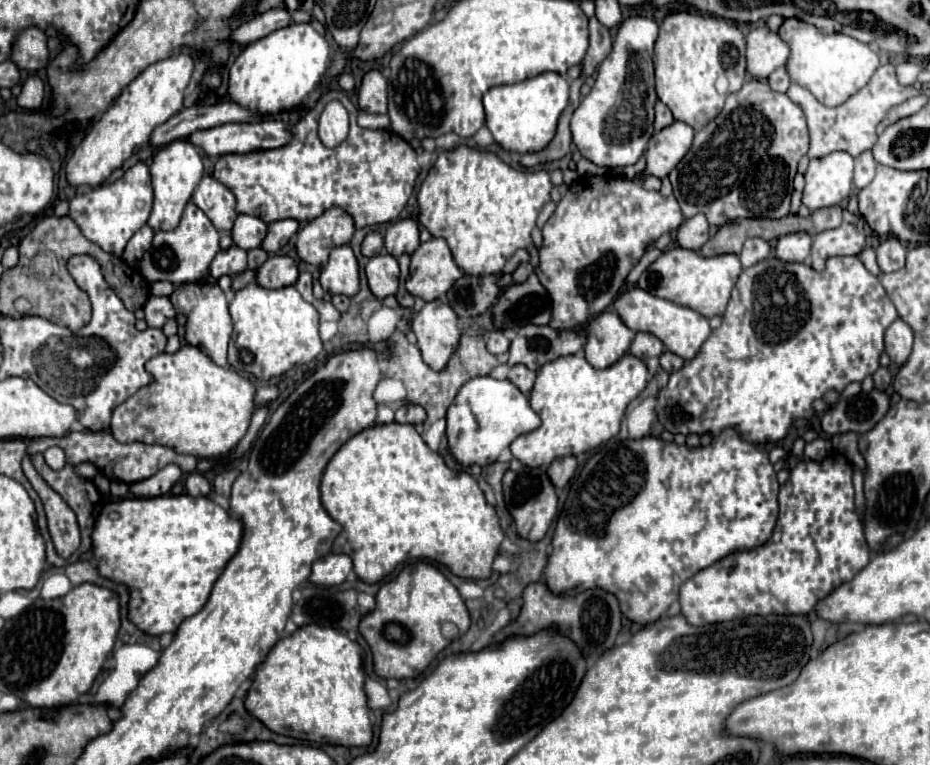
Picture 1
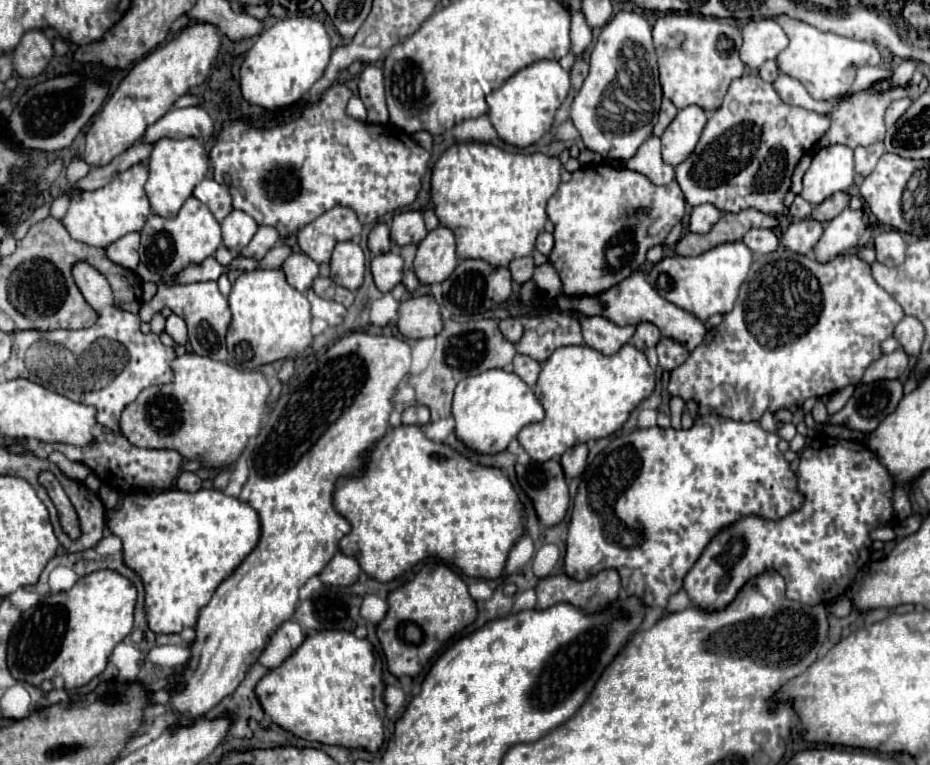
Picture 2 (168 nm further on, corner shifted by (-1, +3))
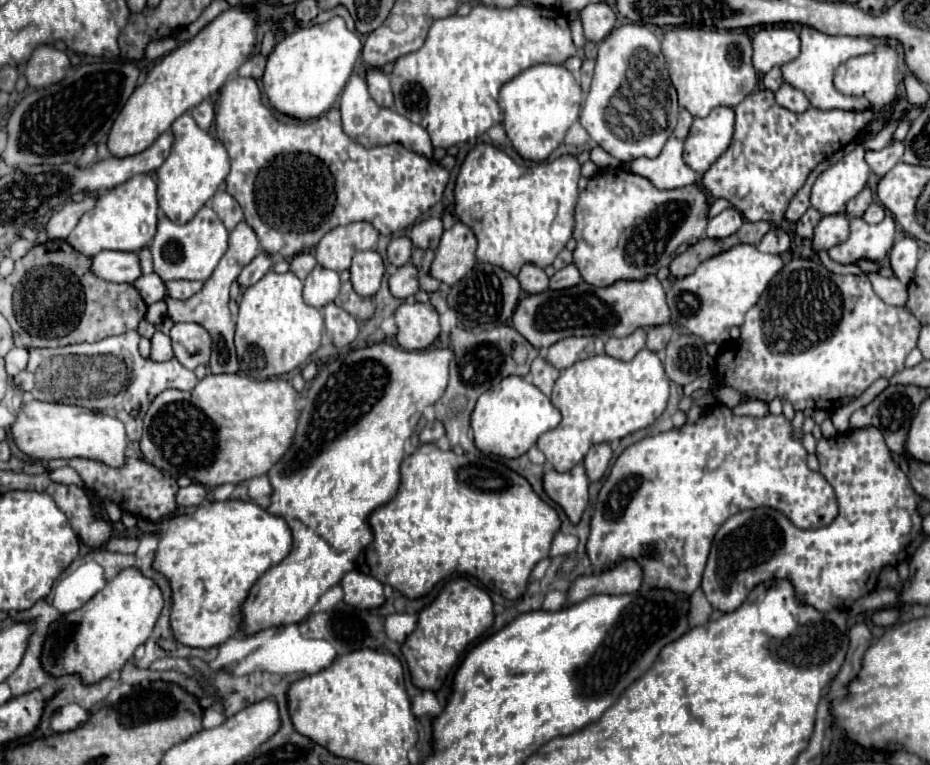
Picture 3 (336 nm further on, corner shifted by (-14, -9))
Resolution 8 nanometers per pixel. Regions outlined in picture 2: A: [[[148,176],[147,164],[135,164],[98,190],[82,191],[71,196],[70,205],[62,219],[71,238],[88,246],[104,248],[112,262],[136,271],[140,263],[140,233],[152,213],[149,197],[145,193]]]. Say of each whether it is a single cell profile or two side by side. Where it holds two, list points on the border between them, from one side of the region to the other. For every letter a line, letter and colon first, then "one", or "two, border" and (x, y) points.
A: two, border (140, 232), (131, 231), (125, 233), (104, 248)

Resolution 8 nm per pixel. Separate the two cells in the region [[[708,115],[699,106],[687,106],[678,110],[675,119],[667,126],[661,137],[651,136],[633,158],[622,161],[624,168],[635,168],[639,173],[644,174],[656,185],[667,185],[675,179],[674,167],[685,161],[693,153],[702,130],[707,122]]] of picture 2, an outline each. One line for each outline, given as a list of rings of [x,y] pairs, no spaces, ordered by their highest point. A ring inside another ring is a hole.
[[[687,106],[678,110],[675,119],[660,137],[663,162],[676,167],[693,153],[708,115],[699,106]]]
[[[649,137],[633,158],[622,163],[624,168],[635,168],[656,185],[667,185],[675,179],[674,167],[662,160],[660,137]]]

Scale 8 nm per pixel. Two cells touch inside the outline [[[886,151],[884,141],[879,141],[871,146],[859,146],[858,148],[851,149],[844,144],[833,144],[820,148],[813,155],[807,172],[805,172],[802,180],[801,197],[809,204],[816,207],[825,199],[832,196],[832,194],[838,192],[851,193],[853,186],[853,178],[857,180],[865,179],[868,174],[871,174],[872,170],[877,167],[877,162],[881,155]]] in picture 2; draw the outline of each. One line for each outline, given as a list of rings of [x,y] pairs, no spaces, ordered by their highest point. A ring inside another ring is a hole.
[[[884,141],[871,144],[871,146],[854,148],[854,169],[857,178],[865,179],[868,174],[871,174],[885,151]]]
[[[844,144],[829,145],[820,148],[813,155],[813,160],[811,160],[810,166],[803,176],[803,188],[800,195],[805,201],[809,202],[813,207],[816,207],[825,201],[825,199],[831,197],[832,194],[838,192],[851,193],[853,178],[857,180],[854,169],[854,149],[849,148],[849,146],[844,146]]]

